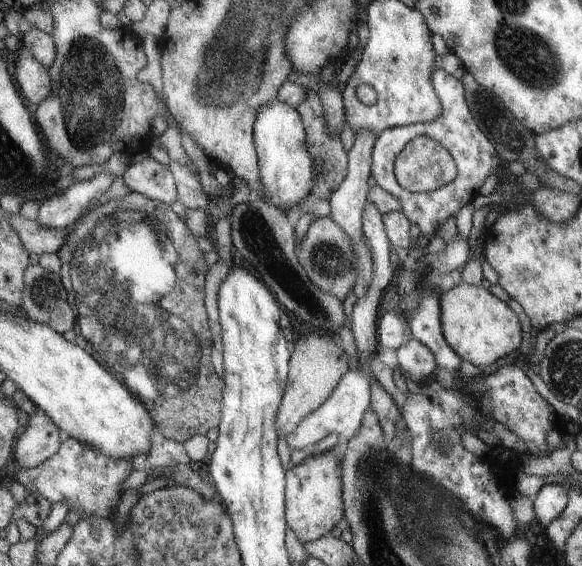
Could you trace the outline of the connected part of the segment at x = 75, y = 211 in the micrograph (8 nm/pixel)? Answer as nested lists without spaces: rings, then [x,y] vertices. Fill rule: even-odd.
[[[110,173],[95,174],[88,181],[74,183],[61,195],[47,199],[40,206],[36,221],[48,229],[65,228],[73,225],[84,215],[89,201],[104,193],[115,176]]]

